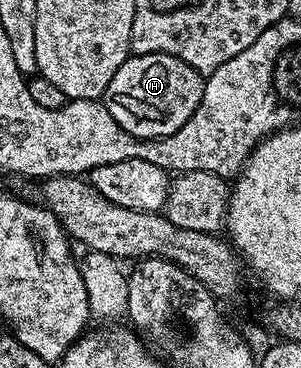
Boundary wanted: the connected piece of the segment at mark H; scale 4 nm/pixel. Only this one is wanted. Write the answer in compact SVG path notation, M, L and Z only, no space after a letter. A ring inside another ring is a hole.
M152 52L142 56L131 54L115 70L107 93L109 113L121 123L121 128L138 138L171 135L183 122L195 114L205 93L202 73L178 56L166 52Z

